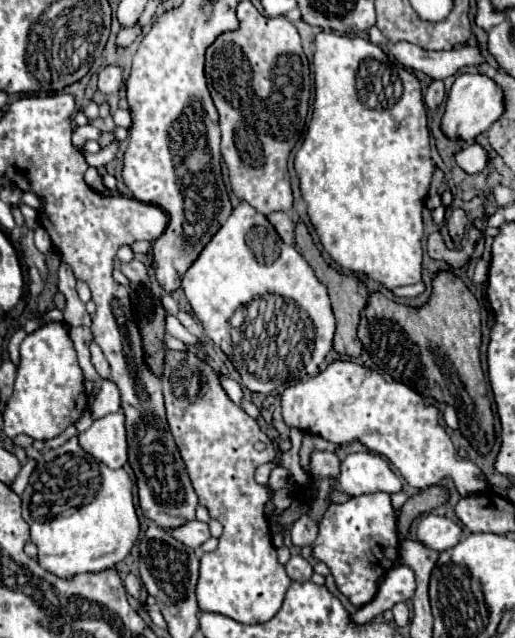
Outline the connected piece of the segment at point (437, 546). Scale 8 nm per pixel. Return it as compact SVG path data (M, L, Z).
M426 515L418 523L416 541L432 551L446 551L462 539L462 527L456 521L446 519L444 515Z

